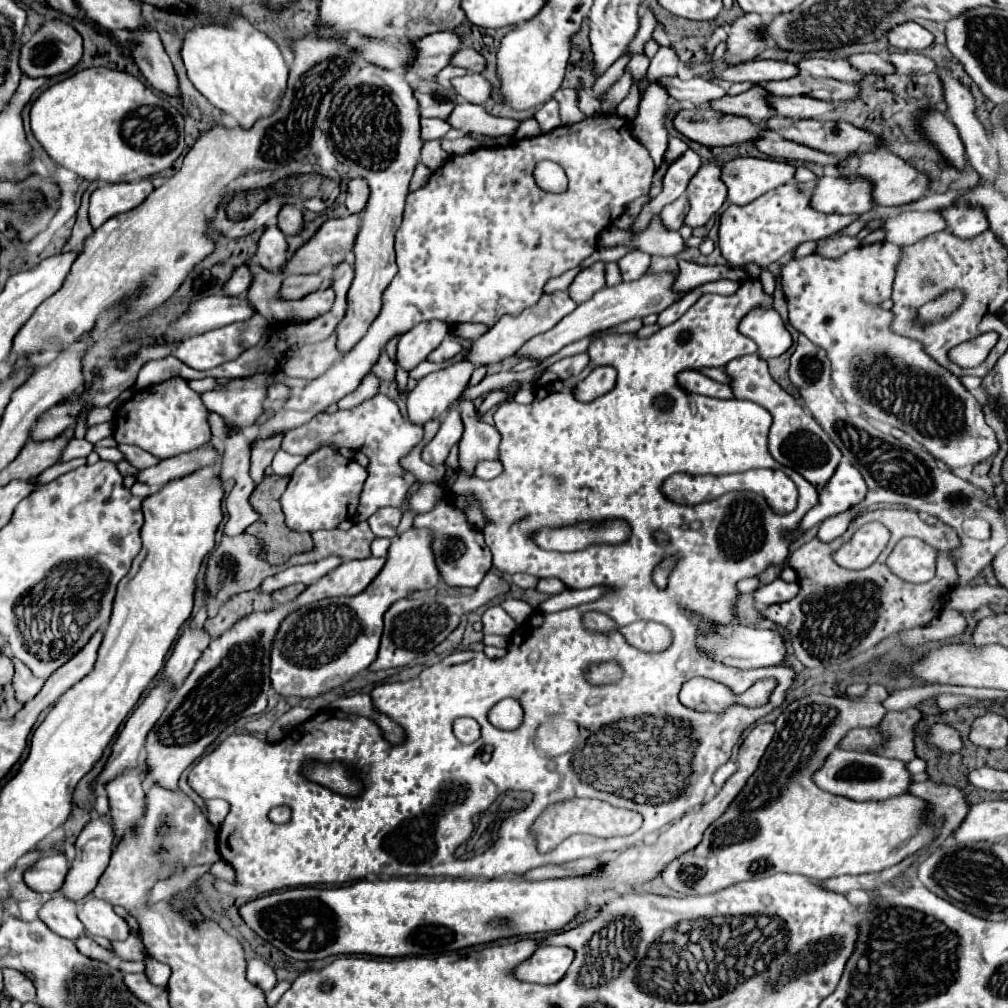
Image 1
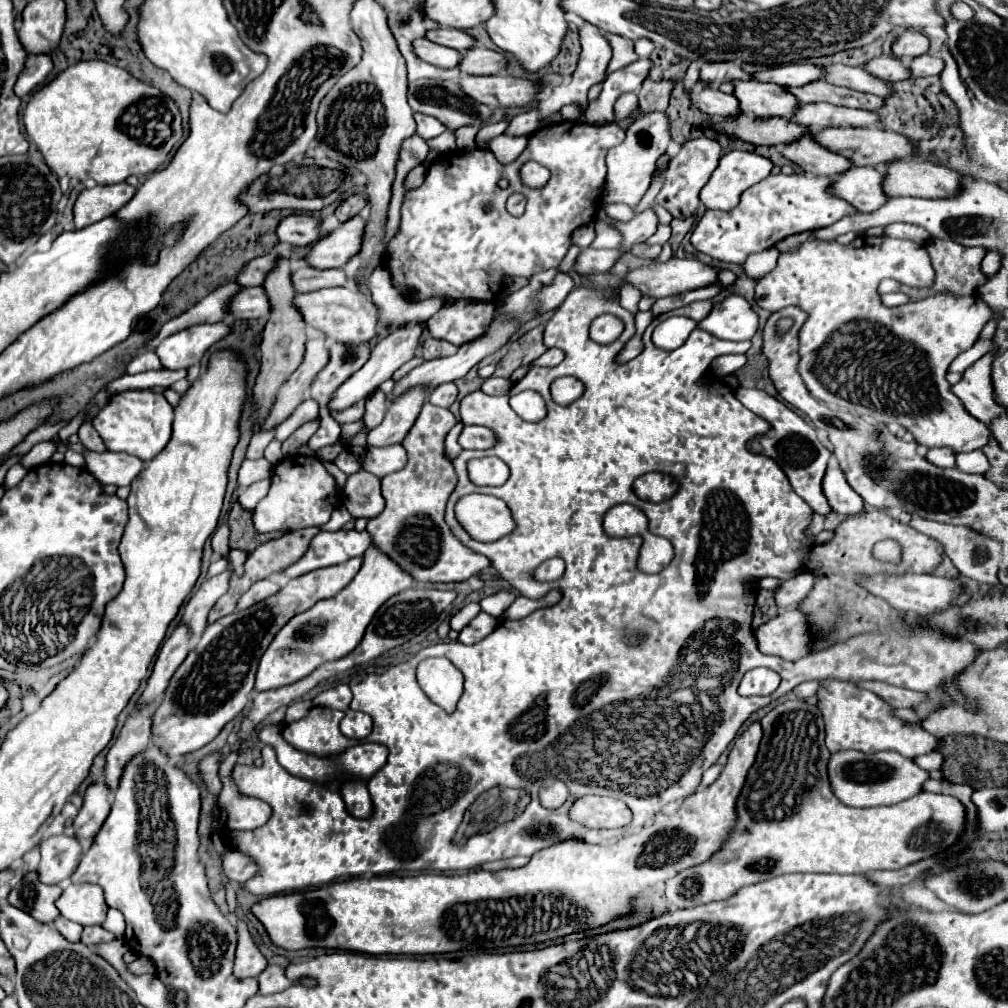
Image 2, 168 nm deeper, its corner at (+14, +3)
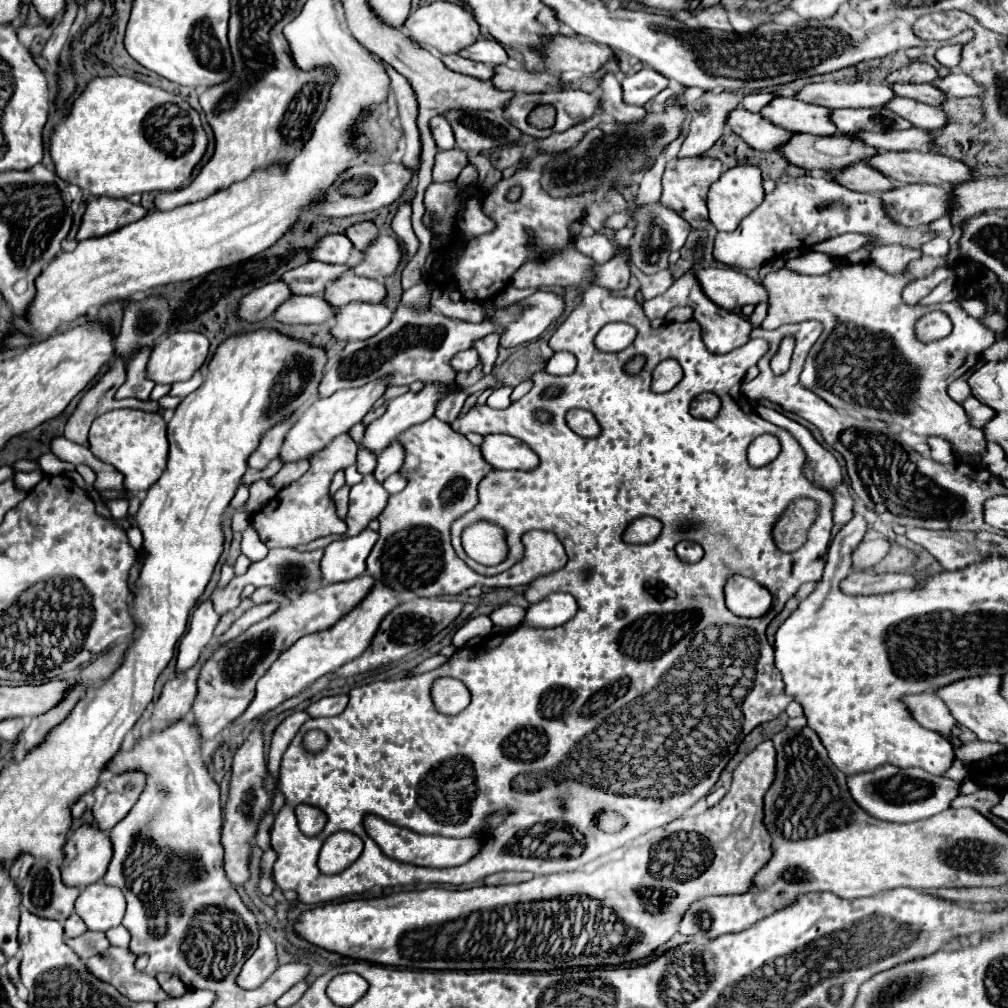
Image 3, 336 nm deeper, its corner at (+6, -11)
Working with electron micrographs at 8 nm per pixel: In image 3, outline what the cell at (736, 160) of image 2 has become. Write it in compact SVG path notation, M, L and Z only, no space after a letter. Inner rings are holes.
M744 164L730 168L720 176L718 182L712 184L708 192L708 210L710 210L710 222L716 226L718 232L732 232L742 218L746 218L754 208L758 208L764 200L764 188L762 188L762 174L760 168Z

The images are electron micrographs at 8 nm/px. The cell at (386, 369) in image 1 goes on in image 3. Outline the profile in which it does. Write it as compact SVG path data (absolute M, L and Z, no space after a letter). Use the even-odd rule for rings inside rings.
M352 302L336 314L336 324L332 328L332 336L336 336L338 340L366 340L366 338L378 334L382 328L386 328L386 324L390 320L392 320L392 310L384 304L374 304L374 306L366 304L366 306L362 306L360 302Z

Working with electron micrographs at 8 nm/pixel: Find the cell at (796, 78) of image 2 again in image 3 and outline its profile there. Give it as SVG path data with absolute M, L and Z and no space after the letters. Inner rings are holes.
M820 82L806 84L798 94L802 102L838 102L834 108L880 108L896 94L886 84L868 82Z

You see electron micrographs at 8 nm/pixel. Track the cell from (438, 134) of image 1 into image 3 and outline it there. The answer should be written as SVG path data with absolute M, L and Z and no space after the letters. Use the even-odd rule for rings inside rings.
M444 116L432 118L430 128L432 128L434 140L436 140L436 144L438 144L440 150L454 148L454 132L452 132L452 126L448 124L448 120L444 120Z

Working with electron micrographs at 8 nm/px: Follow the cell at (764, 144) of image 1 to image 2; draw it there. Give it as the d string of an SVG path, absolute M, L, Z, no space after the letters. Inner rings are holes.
M800 138L800 142L780 146L780 154L804 172L812 172L816 176L838 176L852 166L848 158L822 148L814 138Z

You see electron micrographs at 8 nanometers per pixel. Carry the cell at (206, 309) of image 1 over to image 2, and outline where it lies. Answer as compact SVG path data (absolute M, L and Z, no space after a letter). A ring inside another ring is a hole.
M260 286L242 288L236 298L232 298L232 318L248 320L268 314L268 298Z

